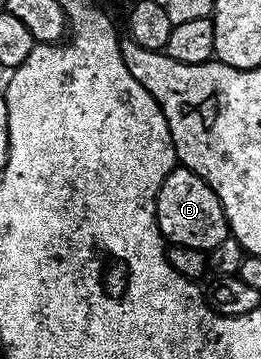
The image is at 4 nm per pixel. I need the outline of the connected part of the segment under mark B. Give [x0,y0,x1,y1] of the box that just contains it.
[156,165,230,251]

